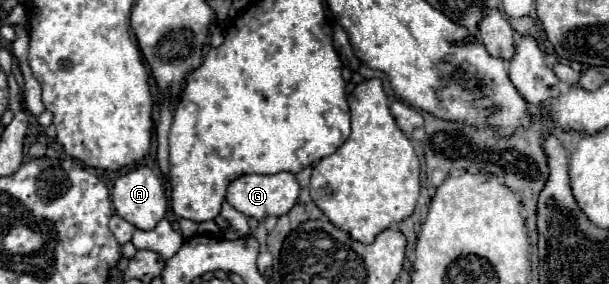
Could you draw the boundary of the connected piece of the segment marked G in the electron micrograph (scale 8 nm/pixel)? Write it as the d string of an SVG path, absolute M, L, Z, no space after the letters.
M276 173L276 175L242 175L238 179L234 179L228 185L226 191L226 201L240 213L244 213L246 217L254 217L254 219L264 219L264 217L280 217L286 215L296 199L298 199L300 187L296 183L296 177L292 173Z

